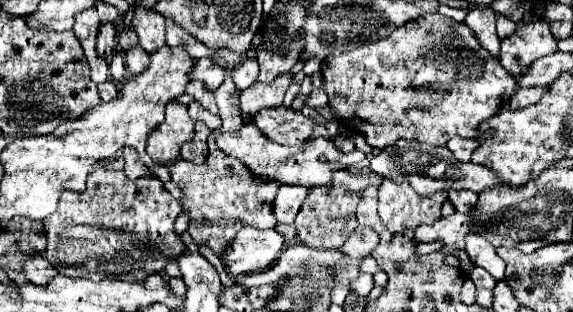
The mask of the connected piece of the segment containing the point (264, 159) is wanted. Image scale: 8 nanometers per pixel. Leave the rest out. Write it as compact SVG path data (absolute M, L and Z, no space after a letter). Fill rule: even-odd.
M245 124L237 132L221 132L217 136L217 146L229 156L237 156L257 176L275 178L281 184L301 184L301 186L325 186L325 184L329 184L333 170L329 170L325 164L321 164L319 156L327 156L329 160L341 164L341 168L347 168L347 166L359 162L357 150L343 154L335 148L335 144L331 140L327 142L325 138L317 138L305 150L295 148L295 146L281 146L277 142L271 142L255 124Z

